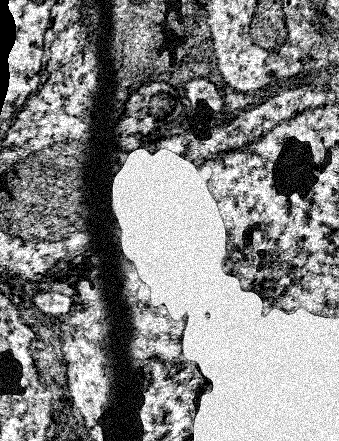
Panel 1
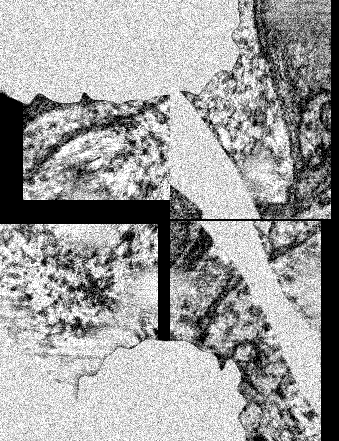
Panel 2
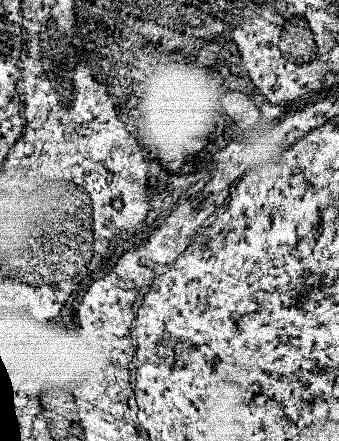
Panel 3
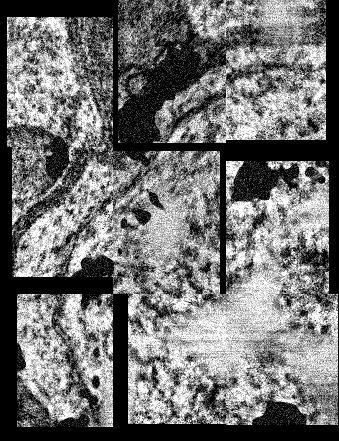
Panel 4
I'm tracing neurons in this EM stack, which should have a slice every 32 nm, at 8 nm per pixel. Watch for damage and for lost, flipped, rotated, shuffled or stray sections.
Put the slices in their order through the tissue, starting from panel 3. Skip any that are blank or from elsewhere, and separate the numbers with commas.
3, 1, 2, 4

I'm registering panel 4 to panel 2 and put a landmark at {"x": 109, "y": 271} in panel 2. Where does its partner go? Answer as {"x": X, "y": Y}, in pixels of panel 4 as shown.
{"x": 247, "y": 260}

